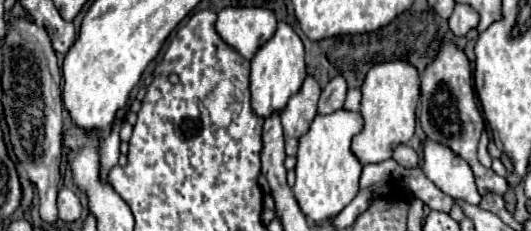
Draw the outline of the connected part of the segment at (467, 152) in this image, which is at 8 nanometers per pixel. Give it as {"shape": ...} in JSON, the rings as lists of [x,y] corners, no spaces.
{"shape":[[[444,37],[440,41],[440,49],[438,49],[436,57],[428,63],[428,67],[422,73],[420,125],[422,125],[426,139],[448,145],[458,157],[462,157],[472,167],[480,195],[484,195],[486,191],[494,191],[500,195],[506,193],[506,189],[508,189],[506,179],[478,163],[476,149],[478,149],[480,135],[484,131],[484,121],[482,121],[482,113],[476,103],[476,93],[474,93],[474,85],[472,85],[472,69],[470,69],[470,61],[468,61],[464,49],[460,49],[448,37]]]}

